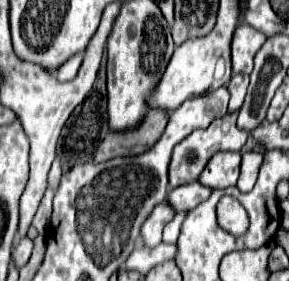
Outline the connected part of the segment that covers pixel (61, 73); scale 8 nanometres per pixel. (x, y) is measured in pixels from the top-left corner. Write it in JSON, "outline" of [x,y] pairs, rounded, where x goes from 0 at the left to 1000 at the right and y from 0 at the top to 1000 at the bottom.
{"outline":[[[287,189],[253,196],[232,224],[218,224],[218,231],[190,253],[190,274],[197,274],[204,288],[246,288],[246,281],[260,281],[280,224],[287,224]]]}

